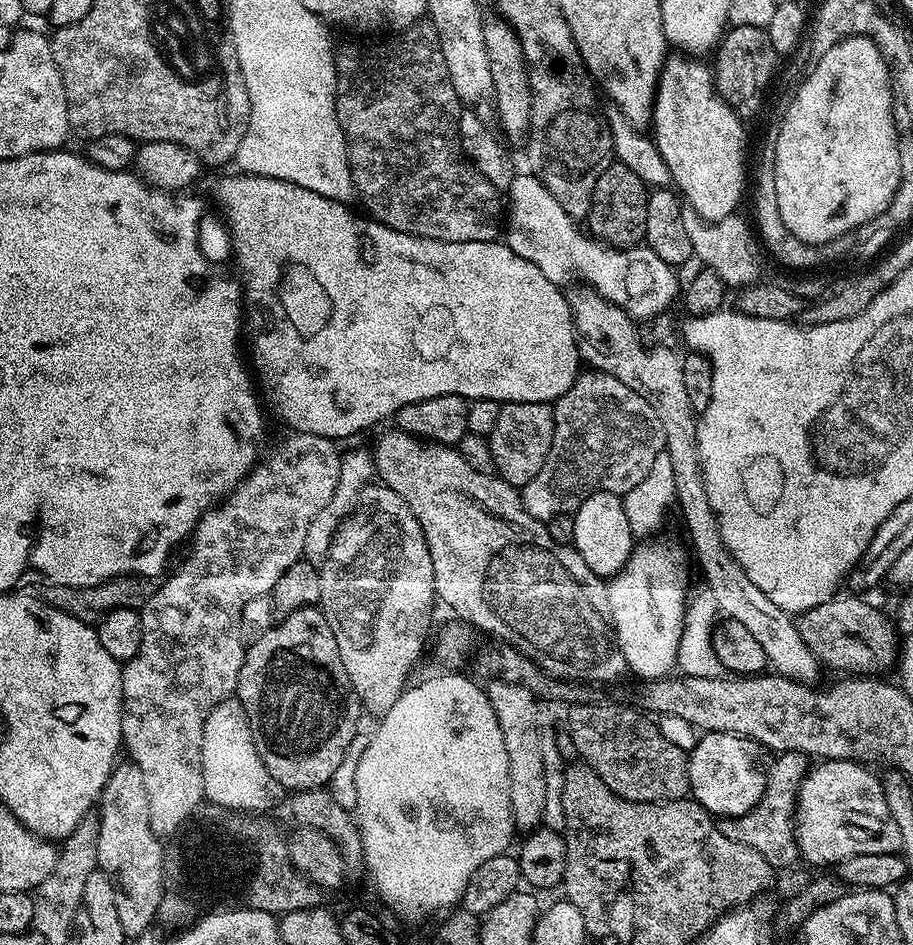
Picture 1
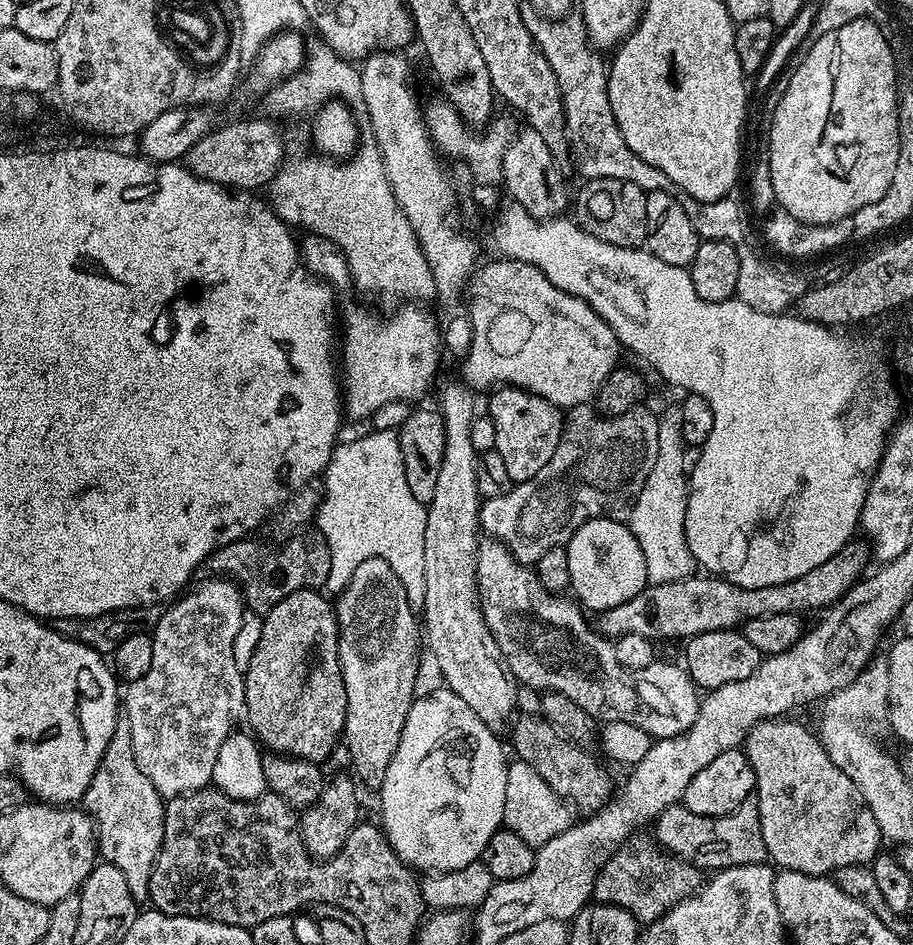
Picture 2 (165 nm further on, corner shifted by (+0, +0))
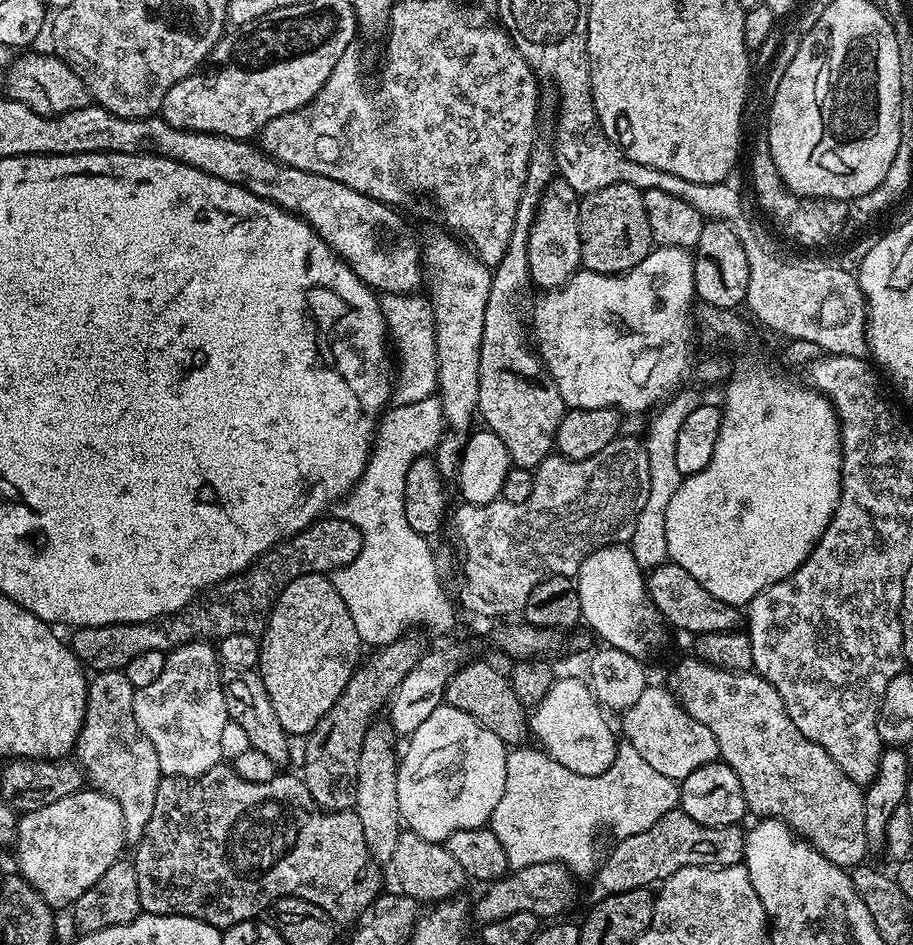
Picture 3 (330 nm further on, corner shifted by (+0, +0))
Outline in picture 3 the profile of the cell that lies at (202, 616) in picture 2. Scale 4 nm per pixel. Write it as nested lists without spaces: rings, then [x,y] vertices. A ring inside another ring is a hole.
[[[191,640],[189,644],[183,644],[172,649],[166,655],[166,666],[162,666],[162,675],[151,686],[142,686],[136,689],[134,694],[134,718],[138,718],[138,726],[142,730],[142,734],[148,739],[150,746],[154,746],[154,754],[158,754],[158,766],[164,776],[187,776],[189,778],[201,776],[206,774],[206,770],[210,770],[216,764],[221,763],[222,756],[220,756],[220,751],[224,748],[224,727],[229,727],[230,721],[226,710],[226,698],[222,694],[222,686],[220,685],[222,665],[217,649],[213,645],[211,648],[208,644],[211,643],[204,640]]]

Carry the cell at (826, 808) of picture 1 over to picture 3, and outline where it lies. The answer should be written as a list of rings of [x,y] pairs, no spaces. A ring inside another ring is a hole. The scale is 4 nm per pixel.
[[[699,658],[684,660],[672,672],[670,691],[679,700],[689,714],[698,722],[710,726],[710,734],[718,742],[719,759],[738,774],[738,782],[742,782],[742,794],[748,803],[748,812],[756,818],[771,818],[789,824],[793,832],[804,841],[805,845],[818,849],[826,859],[840,868],[851,870],[857,864],[865,863],[864,856],[870,851],[866,838],[866,814],[864,813],[864,794],[861,785],[855,784],[794,722],[790,722],[790,714],[786,714],[786,706],[782,706],[782,698],[770,682],[757,676],[755,671],[731,672],[715,668]]]

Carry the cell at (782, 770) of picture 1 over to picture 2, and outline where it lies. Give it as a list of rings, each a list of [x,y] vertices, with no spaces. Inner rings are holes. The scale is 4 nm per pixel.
[[[752,798],[743,800],[728,816],[703,816],[694,814],[683,803],[671,804],[656,817],[655,828],[654,839],[663,851],[702,870],[762,864],[768,860],[770,845],[766,839],[762,809]]]

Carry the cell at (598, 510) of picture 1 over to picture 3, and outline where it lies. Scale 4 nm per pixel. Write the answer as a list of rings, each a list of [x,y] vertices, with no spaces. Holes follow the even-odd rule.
[[[612,545],[599,548],[583,560],[575,577],[578,590],[579,606],[583,623],[602,640],[607,647],[626,651],[632,657],[647,661],[649,657],[660,651],[670,628],[661,612],[653,606],[647,591],[647,581],[643,569],[637,564],[631,549],[627,545]]]

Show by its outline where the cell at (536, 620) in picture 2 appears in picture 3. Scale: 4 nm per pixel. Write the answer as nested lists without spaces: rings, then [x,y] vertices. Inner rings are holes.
[[[667,687],[645,688],[642,698],[638,698],[632,708],[623,709],[622,716],[623,739],[642,754],[644,761],[650,762],[652,769],[666,778],[679,782],[719,757],[718,742],[714,734],[710,734],[710,726],[694,719]]]

